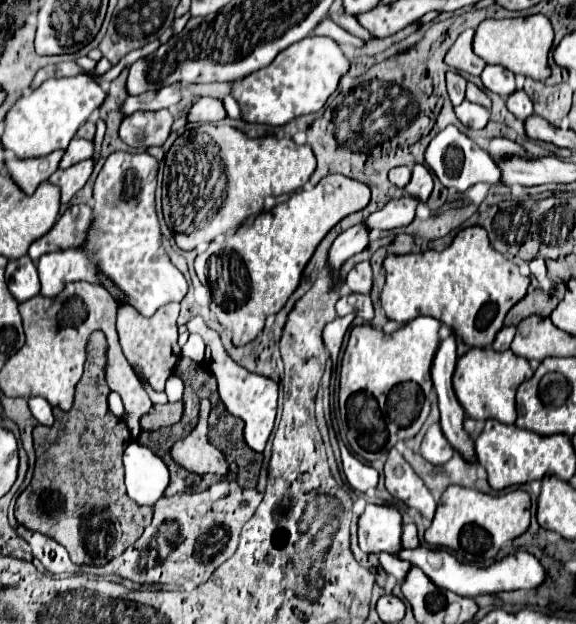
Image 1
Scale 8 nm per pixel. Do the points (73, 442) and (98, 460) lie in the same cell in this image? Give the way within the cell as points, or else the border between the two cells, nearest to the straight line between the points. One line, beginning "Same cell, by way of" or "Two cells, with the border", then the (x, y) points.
Same cell, by way of (83, 457)

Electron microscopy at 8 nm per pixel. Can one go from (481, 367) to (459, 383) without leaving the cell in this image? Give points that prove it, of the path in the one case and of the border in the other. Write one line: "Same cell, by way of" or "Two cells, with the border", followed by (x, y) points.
Same cell, by way of (474, 382)

